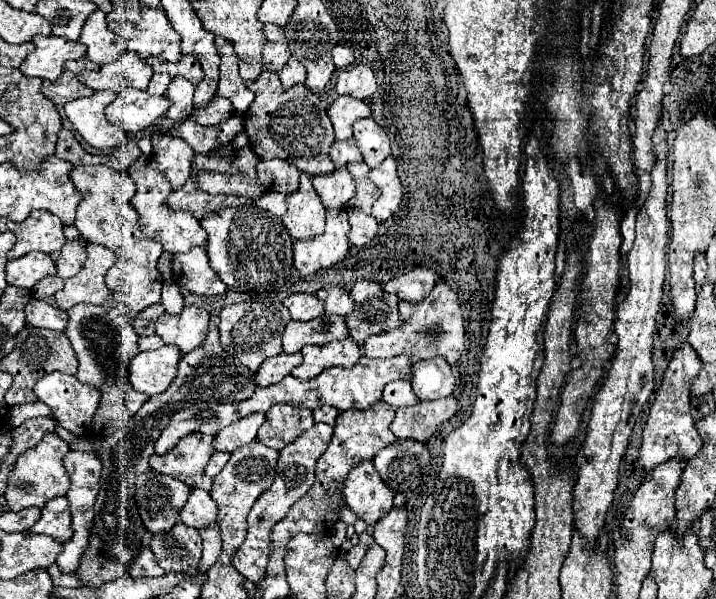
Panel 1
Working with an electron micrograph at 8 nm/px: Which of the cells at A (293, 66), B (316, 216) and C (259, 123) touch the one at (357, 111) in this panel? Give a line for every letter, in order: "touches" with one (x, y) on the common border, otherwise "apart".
A: apart
B: apart
C: touches (331, 123)

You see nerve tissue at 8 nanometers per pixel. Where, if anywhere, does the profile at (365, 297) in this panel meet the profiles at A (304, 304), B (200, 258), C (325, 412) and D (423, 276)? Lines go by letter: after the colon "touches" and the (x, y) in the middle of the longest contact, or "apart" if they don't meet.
A: apart
B: apart
C: apart
D: touches (390, 292)

